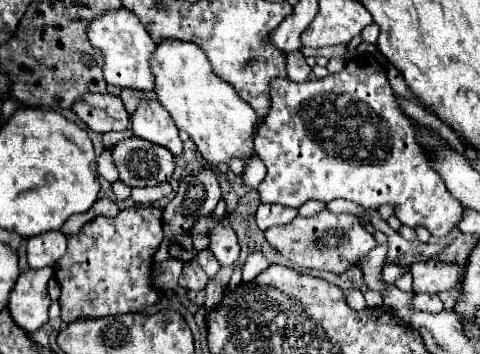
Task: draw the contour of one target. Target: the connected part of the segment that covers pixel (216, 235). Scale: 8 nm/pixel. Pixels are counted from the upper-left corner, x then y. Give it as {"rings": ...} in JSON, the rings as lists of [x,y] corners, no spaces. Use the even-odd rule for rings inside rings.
{"rings":[[[213,214],[201,216],[195,220],[193,228],[189,230],[191,236],[209,236],[209,250],[215,254],[221,266],[233,266],[239,256],[239,242],[237,232],[231,226],[227,216],[215,218]]]}

